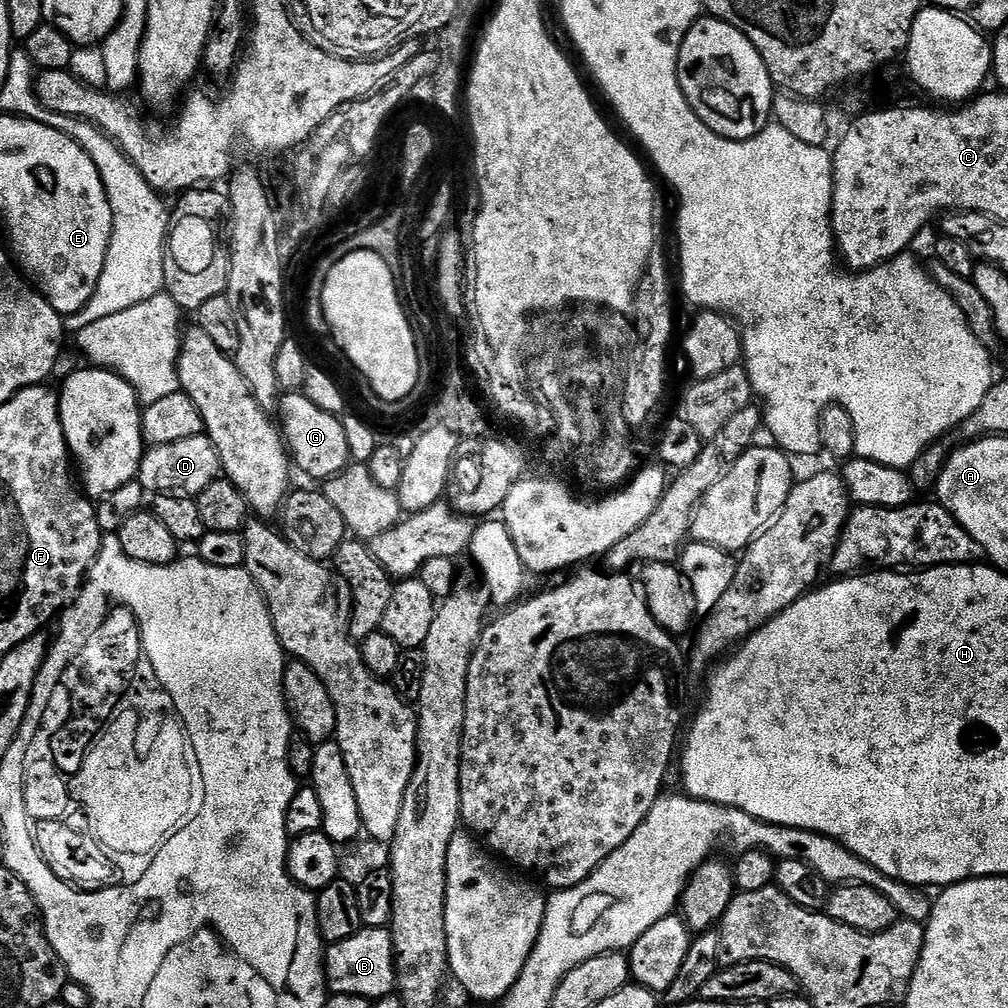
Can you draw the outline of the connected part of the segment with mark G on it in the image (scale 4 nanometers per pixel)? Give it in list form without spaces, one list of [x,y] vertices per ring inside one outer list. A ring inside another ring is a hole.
[[[288,390],[279,397],[280,420],[278,427],[290,453],[290,460],[312,480],[323,482],[336,476],[350,463],[350,446],[346,446],[344,421],[339,415],[322,410],[310,402],[303,391]]]

